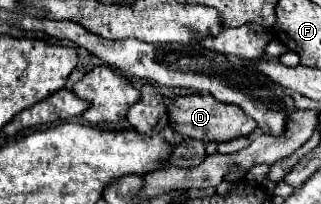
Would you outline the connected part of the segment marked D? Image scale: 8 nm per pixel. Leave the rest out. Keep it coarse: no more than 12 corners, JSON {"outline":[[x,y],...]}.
{"outline":[[178,95],[170,127],[190,139],[232,141],[256,123],[210,95]]}

